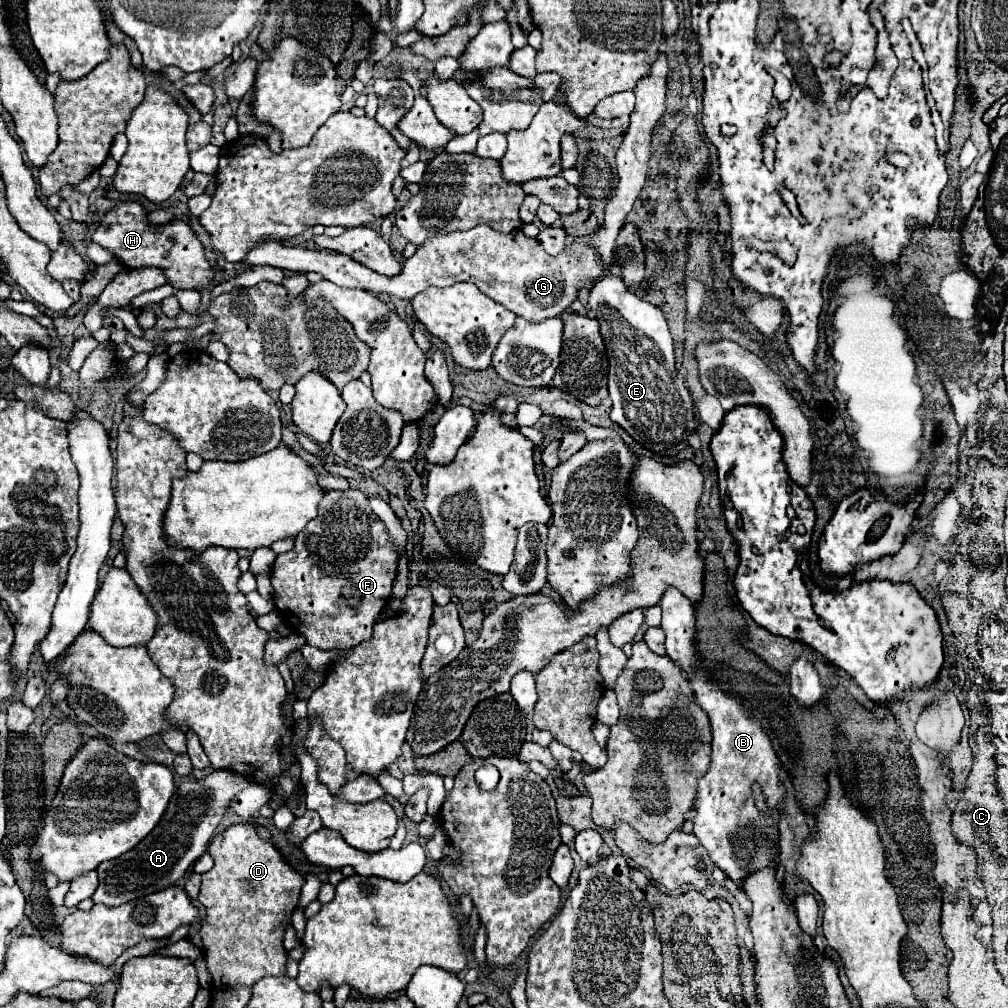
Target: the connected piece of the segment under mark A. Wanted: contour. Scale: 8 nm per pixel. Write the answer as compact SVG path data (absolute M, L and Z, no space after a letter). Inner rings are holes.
M213 770L199 782L183 782L173 794L163 820L141 844L115 860L99 864L99 886L91 900L105 906L121 906L129 900L173 886L207 850L223 812L229 808L231 798L245 786L249 786L249 782L231 770Z

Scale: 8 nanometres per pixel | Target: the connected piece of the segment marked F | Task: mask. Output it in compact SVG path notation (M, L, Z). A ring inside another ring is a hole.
M359 488L325 490L323 500L319 502L319 516L307 522L307 528L303 528L295 540L295 548L279 554L271 570L273 600L283 616L283 624L295 634L301 634L309 646L323 652L351 648L369 640L373 624L391 596L393 580L397 576L397 560L399 552L385 530L385 524L369 508L369 500Z

